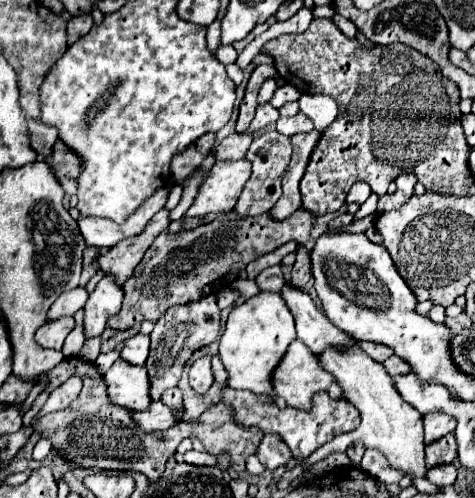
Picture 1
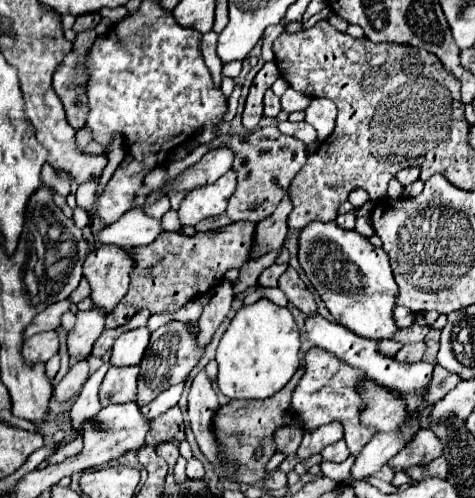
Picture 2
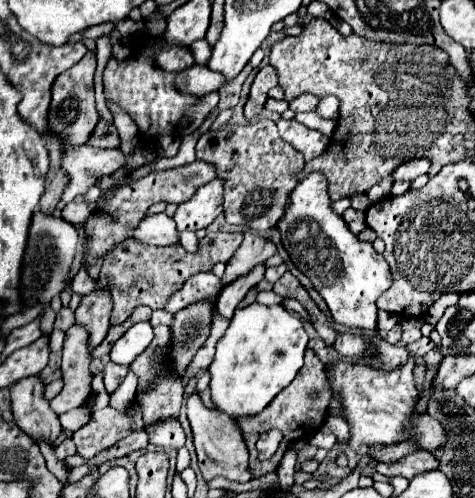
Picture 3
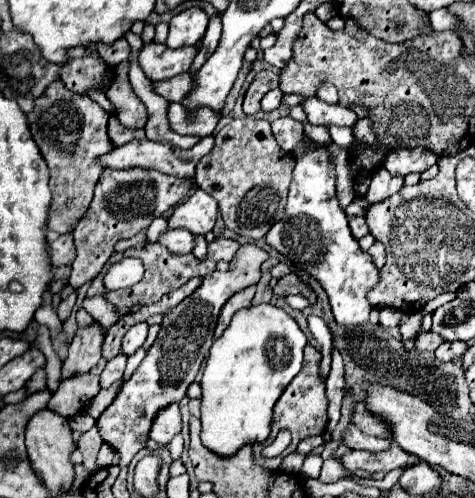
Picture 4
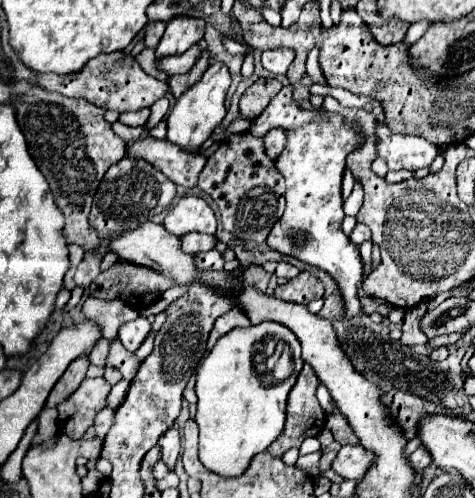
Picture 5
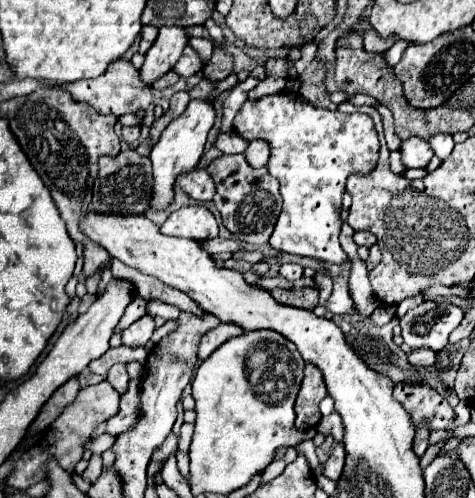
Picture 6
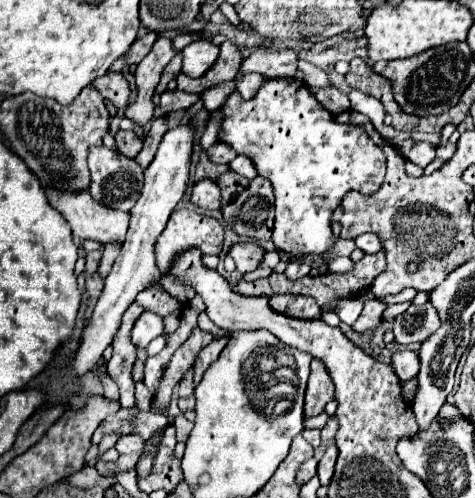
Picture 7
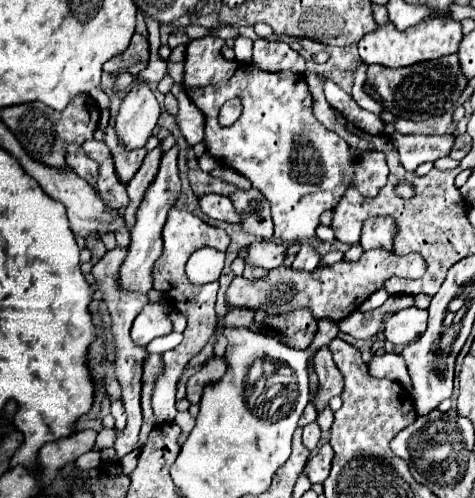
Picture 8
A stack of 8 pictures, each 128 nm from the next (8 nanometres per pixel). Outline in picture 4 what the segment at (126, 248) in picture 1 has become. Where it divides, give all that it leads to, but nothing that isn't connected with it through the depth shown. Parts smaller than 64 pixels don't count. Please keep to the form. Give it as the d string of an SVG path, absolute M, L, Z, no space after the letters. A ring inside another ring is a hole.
M100 324L78 328L68 348L68 358L62 362L60 380L68 380L72 376L90 372L90 368L96 366L100 360L102 340L104 340L104 328Z

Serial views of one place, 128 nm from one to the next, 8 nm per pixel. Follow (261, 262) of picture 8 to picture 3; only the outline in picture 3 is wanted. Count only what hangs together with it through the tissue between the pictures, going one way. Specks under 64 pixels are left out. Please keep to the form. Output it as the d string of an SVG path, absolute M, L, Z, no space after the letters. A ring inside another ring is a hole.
M166 214L144 218L140 222L140 228L136 228L134 232L134 240L140 240L144 244L154 244L154 246L174 246L180 242L176 224Z

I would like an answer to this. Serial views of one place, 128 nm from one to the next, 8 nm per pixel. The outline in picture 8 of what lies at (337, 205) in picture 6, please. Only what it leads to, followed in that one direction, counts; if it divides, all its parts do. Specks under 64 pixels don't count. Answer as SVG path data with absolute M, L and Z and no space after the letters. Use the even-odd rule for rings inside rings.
M204 36L196 38L186 46L184 58L184 92L188 94L190 102L198 106L206 118L206 134L204 144L206 152L226 164L228 168L236 170L238 174L246 176L254 188L258 188L264 198L272 206L272 220L274 220L274 236L282 242L296 242L296 240L310 240L314 238L314 230L320 224L320 214L324 210L332 210L338 200L342 198L344 190L356 186L360 193L372 198L380 192L388 178L388 166L382 152L368 152L362 160L352 160L348 144L340 140L334 132L326 130L312 114L312 96L308 92L308 84L304 74L294 74L290 70L280 72L264 72L254 64L240 64L236 60L226 60L220 54L222 38L218 36ZM238 96L242 100L242 114L240 118L224 128L218 124L218 112L224 102Z

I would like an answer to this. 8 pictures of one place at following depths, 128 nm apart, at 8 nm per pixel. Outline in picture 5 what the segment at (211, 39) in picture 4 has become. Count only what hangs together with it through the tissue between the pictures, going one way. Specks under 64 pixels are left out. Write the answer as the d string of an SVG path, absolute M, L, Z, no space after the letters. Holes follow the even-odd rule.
M202 52L200 60L194 64L194 68L188 74L184 74L184 76L172 76L170 78L168 84L170 84L172 96L180 98L190 86L194 86L202 78L202 74L206 72L206 68L208 68L208 52Z

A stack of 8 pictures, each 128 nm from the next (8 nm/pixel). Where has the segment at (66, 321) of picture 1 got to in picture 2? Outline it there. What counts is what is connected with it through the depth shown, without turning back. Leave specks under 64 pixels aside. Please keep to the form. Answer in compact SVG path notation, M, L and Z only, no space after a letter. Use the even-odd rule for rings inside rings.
M40 332L32 338L28 338L22 346L22 358L28 364L38 364L38 362L48 362L56 352L58 352L58 336L56 332Z

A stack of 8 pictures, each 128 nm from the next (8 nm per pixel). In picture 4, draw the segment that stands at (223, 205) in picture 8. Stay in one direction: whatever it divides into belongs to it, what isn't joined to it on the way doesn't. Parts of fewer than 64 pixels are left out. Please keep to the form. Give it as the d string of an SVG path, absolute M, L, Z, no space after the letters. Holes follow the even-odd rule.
M206 136L202 138L194 148L190 150L180 150L176 146L172 146L170 142L152 142L148 138L142 138L142 140L132 140L112 152L108 152L106 156L100 158L100 162L108 168L114 168L114 170L124 170L124 168L134 168L134 166L140 166L140 168L154 168L158 172L164 172L164 174L172 174L172 176L178 176L178 178L194 178L194 170L196 170L196 164L212 150L214 146L214 136Z

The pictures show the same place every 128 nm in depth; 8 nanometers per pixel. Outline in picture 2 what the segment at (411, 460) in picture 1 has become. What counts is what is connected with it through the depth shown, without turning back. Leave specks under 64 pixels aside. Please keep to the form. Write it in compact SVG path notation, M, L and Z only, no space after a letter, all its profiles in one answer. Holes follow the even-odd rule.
M370 380L360 392L366 402L362 412L364 424L374 426L378 432L392 432L392 428L400 428L400 420L404 420L406 412L406 400L392 396L392 392Z

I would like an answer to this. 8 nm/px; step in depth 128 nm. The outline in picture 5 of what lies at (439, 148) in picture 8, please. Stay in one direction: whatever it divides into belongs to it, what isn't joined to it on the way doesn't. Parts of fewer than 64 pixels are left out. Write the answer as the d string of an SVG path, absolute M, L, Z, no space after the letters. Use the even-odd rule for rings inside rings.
M378 124L378 156L388 162L390 170L428 168L436 154L438 148L422 136L394 134L384 124Z

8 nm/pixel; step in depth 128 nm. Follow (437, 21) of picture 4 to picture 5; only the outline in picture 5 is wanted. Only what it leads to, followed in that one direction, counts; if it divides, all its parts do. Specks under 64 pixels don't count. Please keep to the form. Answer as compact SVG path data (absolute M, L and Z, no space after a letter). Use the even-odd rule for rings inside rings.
M412 24L410 28L408 28L408 32L406 32L406 36L404 36L404 44L408 44L408 46L412 46L424 32L426 32L426 28L428 28L430 24Z

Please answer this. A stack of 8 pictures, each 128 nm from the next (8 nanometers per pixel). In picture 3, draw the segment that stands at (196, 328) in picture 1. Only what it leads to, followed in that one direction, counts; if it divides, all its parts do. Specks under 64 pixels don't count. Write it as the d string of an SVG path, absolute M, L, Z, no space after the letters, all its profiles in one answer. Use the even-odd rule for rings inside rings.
M156 326L154 328L154 340L132 362L132 370L138 374L140 384L148 384L148 388L152 388L152 392L148 392L148 396L144 396L144 400L140 400L144 428L148 428L148 426L152 426L156 422L164 422L168 418L178 418L178 414L180 414L184 386L180 384L180 380L176 380L176 376L172 376L172 372L168 368L168 360L166 360L168 342L170 342L170 330L168 330L168 326Z

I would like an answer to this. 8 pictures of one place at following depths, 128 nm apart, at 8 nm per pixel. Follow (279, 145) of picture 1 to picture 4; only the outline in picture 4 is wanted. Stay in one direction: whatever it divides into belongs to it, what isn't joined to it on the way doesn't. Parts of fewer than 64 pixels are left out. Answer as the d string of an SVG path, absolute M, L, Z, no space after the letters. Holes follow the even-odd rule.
M234 118L230 124L226 124L216 134L216 144L214 144L212 152L208 156L204 156L204 160L200 160L194 180L196 180L198 188L208 192L212 198L216 198L222 220L224 220L228 230L232 230L240 236L252 238L252 240L260 240L284 216L288 186L292 180L290 172L292 172L290 170L290 154L284 152L276 144L276 140L270 132L270 124L266 120Z

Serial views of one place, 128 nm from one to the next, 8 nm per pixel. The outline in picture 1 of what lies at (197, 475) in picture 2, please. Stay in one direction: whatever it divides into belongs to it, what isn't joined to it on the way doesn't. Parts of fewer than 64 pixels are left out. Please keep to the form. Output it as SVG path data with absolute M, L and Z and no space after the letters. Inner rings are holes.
M196 450L186 452L184 454L184 462L194 464L194 466L216 466L216 458L214 456L208 456L206 452L196 452Z

